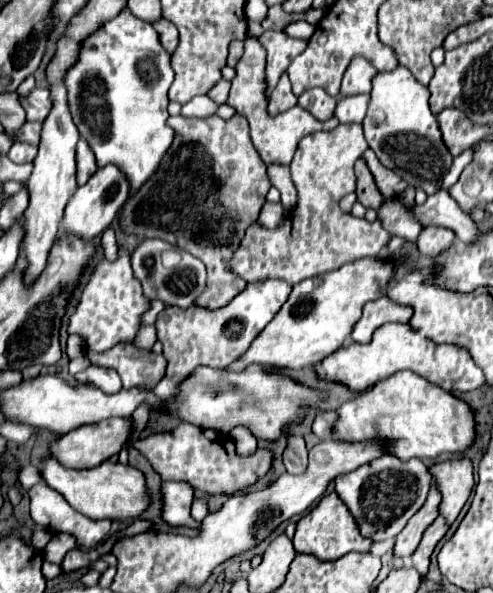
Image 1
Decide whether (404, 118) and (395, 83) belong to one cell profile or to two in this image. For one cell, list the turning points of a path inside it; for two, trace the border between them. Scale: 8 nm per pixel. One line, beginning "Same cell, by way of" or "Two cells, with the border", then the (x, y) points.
Same cell, by way of (400, 101)

